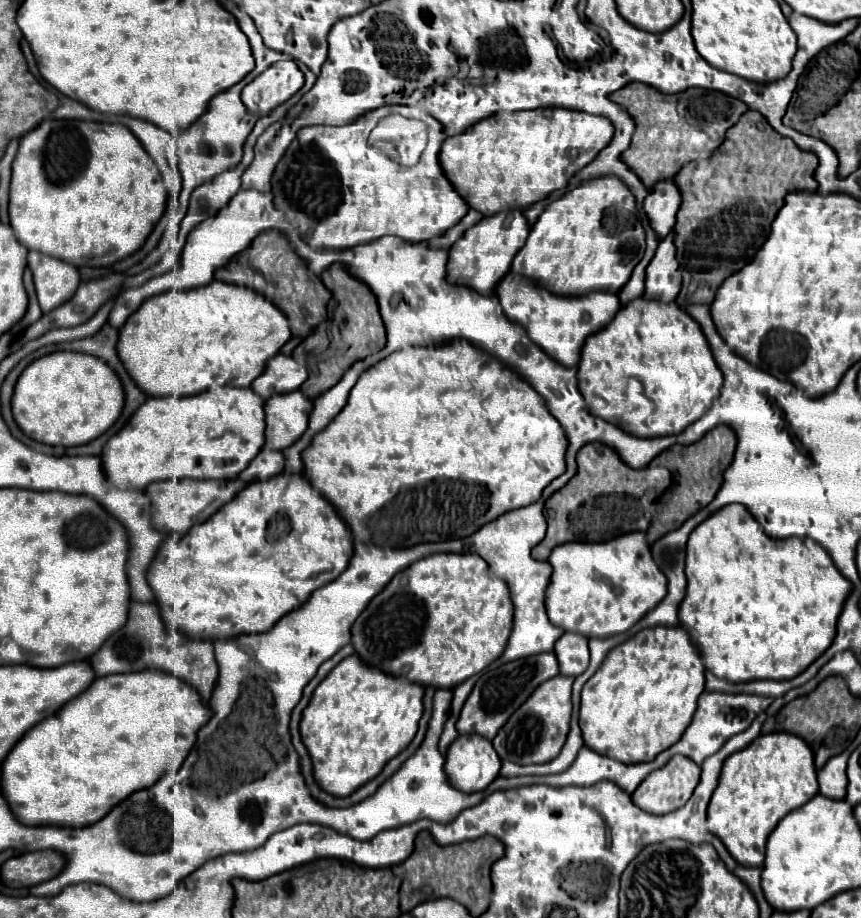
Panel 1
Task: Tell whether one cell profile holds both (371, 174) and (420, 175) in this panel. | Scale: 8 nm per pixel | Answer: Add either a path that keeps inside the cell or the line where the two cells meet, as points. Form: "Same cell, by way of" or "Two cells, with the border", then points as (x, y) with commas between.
Same cell, by way of (397, 179)

